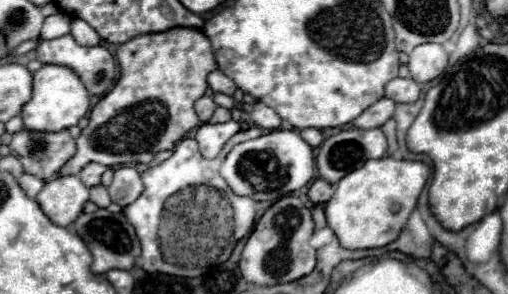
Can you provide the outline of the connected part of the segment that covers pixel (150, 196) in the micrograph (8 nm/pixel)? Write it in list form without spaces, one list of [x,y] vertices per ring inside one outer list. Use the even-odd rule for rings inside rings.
[[[251,126],[249,130],[237,132],[237,134],[223,146],[221,154],[219,154],[217,158],[213,158],[213,160],[207,160],[207,158],[201,156],[201,152],[199,152],[199,148],[197,148],[197,142],[195,142],[193,138],[185,138],[185,140],[181,140],[181,142],[175,146],[171,158],[167,158],[165,162],[161,162],[161,164],[157,164],[157,166],[153,166],[153,168],[149,168],[149,170],[143,172],[145,192],[143,192],[133,204],[129,204],[127,208],[124,208],[123,214],[125,218],[129,220],[130,224],[135,226],[135,232],[139,234],[141,248],[143,248],[143,252],[141,252],[141,256],[139,256],[139,266],[141,266],[145,272],[163,272],[163,274],[171,274],[171,276],[173,276],[175,270],[177,270],[177,266],[167,264],[167,262],[163,260],[163,254],[161,254],[161,248],[159,248],[159,236],[157,236],[157,232],[159,232],[159,222],[161,222],[161,212],[163,212],[163,206],[165,206],[167,198],[169,198],[171,194],[175,194],[175,192],[187,188],[187,186],[199,186],[199,184],[213,186],[213,188],[217,188],[217,190],[221,190],[221,192],[227,194],[227,192],[229,192],[229,186],[227,186],[227,184],[223,182],[223,178],[219,176],[219,166],[221,166],[223,158],[227,156],[227,152],[229,152],[235,144],[245,142],[245,140],[251,140],[251,138],[259,138],[261,134],[263,134],[263,130],[257,128],[257,126]]]

